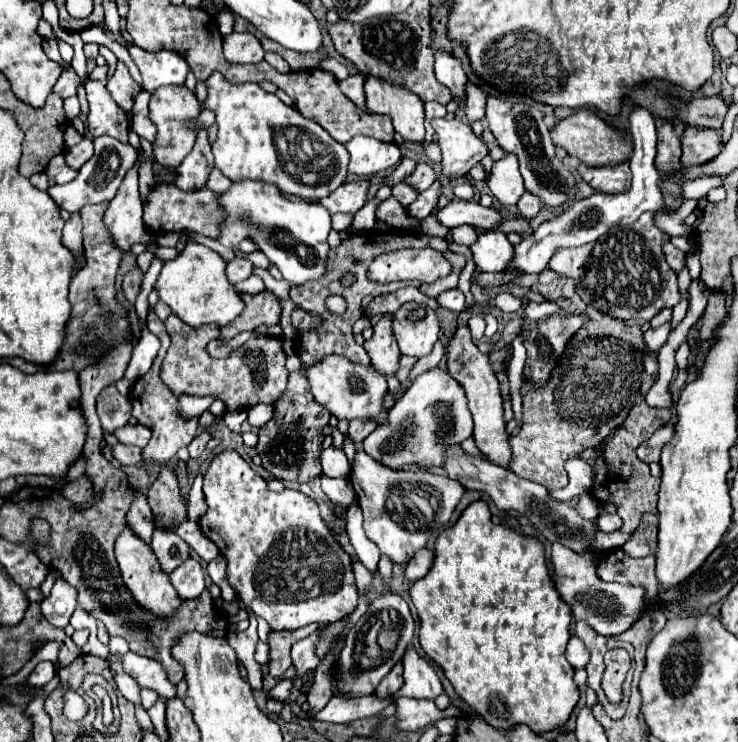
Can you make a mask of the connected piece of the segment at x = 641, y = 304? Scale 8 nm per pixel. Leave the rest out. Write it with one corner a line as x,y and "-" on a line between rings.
644,212
634,224
626,228
612,228
612,232
604,234
596,242
558,250
548,268
574,280
578,296
588,306
624,322
648,322
660,310
674,308
682,300
676,284
676,272
668,266
662,254
662,242
666,240
666,234
654,226
652,214

